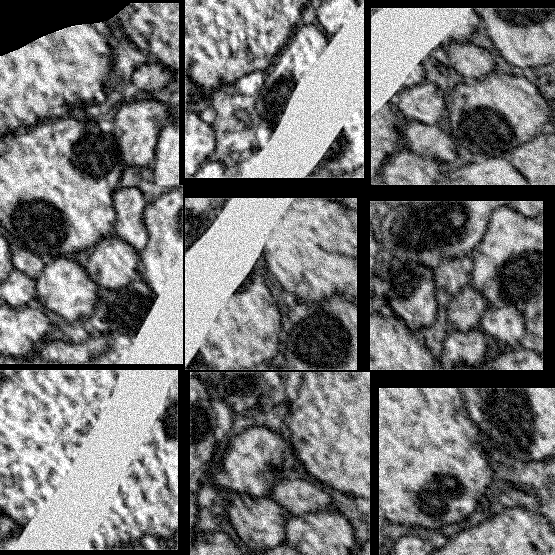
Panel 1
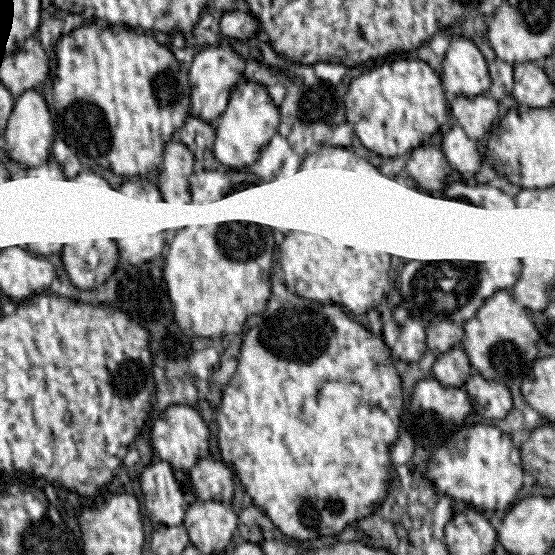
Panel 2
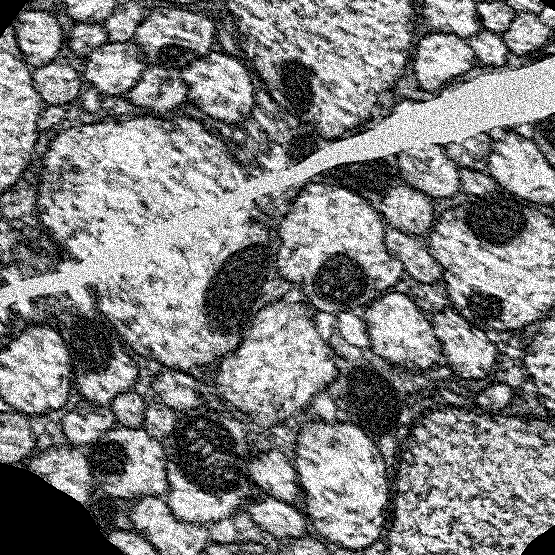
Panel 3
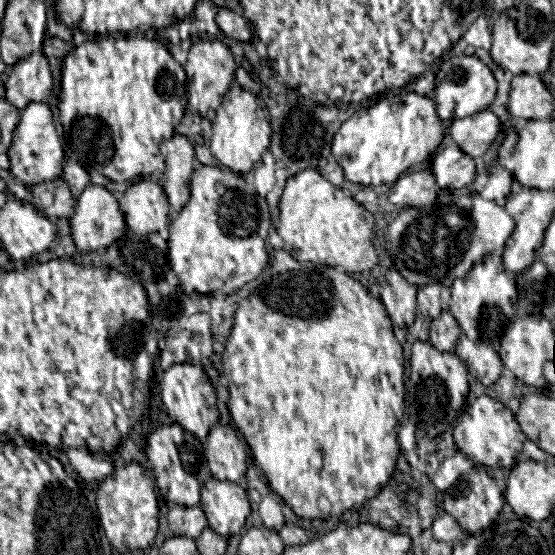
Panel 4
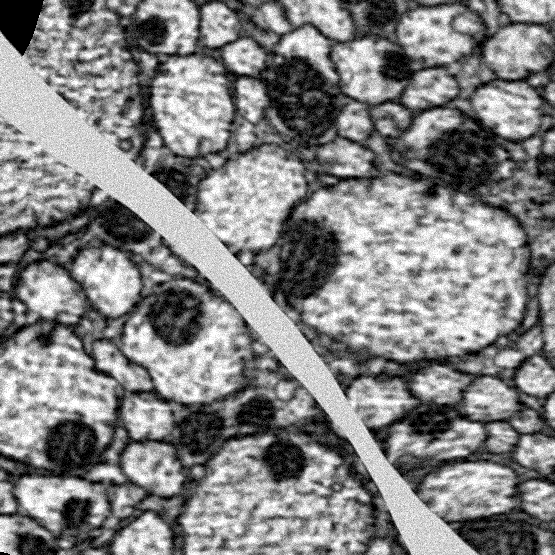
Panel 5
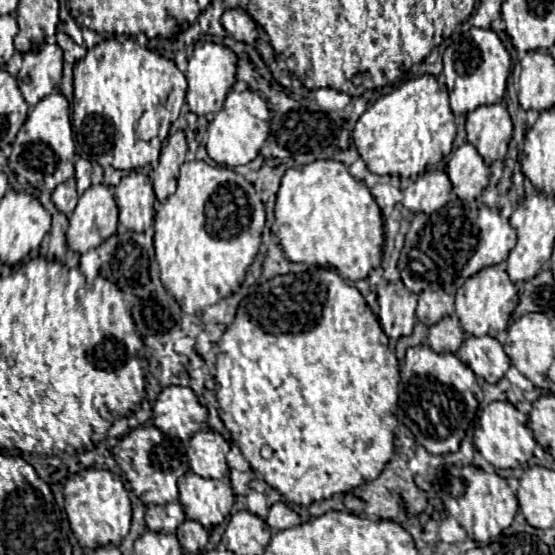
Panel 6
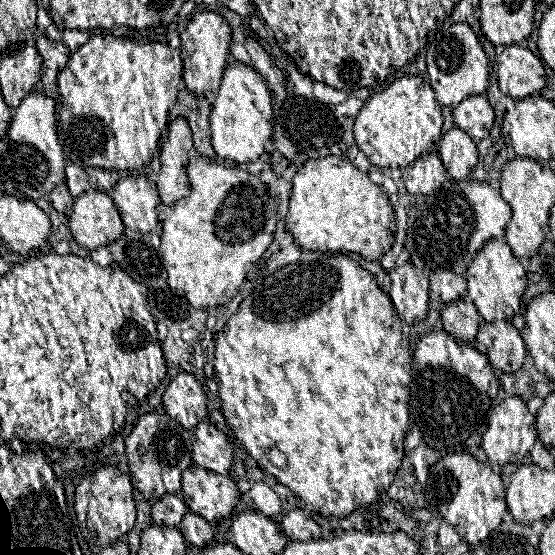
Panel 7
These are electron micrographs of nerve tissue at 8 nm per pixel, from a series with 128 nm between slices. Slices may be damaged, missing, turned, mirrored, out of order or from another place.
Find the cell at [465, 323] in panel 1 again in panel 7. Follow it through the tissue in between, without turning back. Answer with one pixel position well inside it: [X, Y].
[462, 320]

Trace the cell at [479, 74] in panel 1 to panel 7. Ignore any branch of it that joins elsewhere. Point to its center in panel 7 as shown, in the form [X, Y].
[520, 75]

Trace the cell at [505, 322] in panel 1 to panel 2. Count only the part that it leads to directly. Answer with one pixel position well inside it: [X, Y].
[491, 400]

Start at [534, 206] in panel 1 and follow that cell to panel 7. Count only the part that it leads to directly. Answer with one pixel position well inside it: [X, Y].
[529, 186]

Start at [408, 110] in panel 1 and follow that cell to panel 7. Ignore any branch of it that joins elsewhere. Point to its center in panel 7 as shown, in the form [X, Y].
[474, 115]

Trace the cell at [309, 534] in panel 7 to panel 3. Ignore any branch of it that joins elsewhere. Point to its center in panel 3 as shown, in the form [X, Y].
[52, 115]

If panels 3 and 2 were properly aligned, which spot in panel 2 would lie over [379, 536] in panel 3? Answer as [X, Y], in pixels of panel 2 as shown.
[415, 56]

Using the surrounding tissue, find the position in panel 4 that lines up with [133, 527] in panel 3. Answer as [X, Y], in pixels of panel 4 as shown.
[540, 262]

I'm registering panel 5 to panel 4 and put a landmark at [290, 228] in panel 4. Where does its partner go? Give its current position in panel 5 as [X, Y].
[244, 237]

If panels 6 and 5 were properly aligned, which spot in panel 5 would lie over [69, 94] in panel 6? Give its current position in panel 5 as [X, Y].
[15, 464]

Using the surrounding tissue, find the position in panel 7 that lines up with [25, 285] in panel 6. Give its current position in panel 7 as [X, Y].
[48, 274]

